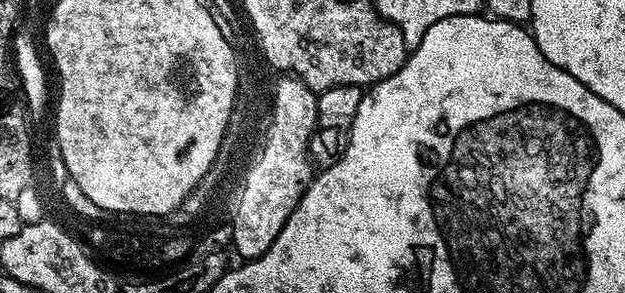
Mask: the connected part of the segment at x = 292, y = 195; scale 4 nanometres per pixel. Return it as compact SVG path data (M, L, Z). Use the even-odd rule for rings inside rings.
M282 75L273 83L274 107L269 110L268 124L265 126L266 142L258 153L258 158L244 173L232 222L234 229L234 249L242 259L262 257L268 247L280 235L288 223L295 207L306 194L312 180L310 160L310 140L316 127L318 114L318 94L310 89L299 77Z

